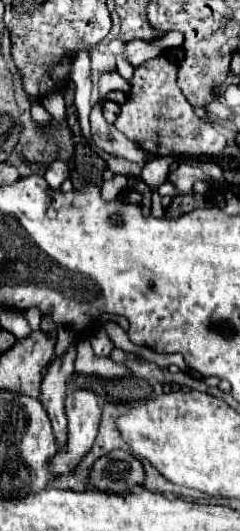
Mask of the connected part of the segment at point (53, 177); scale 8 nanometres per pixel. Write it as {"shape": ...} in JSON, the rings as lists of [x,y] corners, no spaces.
{"shape":[[[53,161],[45,171],[45,179],[53,189],[59,189],[61,183],[69,177],[69,163],[67,161]]]}

